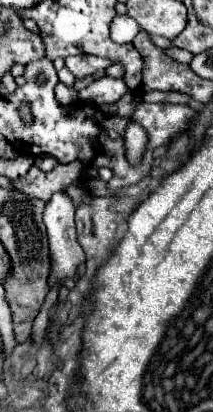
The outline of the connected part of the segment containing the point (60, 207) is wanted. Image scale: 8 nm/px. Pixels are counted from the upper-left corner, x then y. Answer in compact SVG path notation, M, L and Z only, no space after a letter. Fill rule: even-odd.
M57 193L51 197L51 201L45 205L43 211L43 223L47 227L47 235L49 235L49 247L51 247L51 275L49 275L49 285L53 285L55 281L59 281L59 285L63 285L61 281L65 277L73 277L77 267L85 261L85 253L81 249L81 245L77 243L75 237L75 207L73 201L67 193Z

